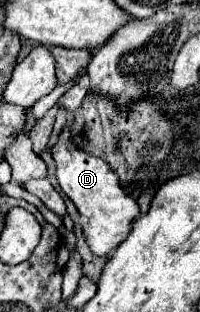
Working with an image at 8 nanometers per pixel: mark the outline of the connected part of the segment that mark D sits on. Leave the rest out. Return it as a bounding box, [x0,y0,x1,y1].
[51,131,139,255]

